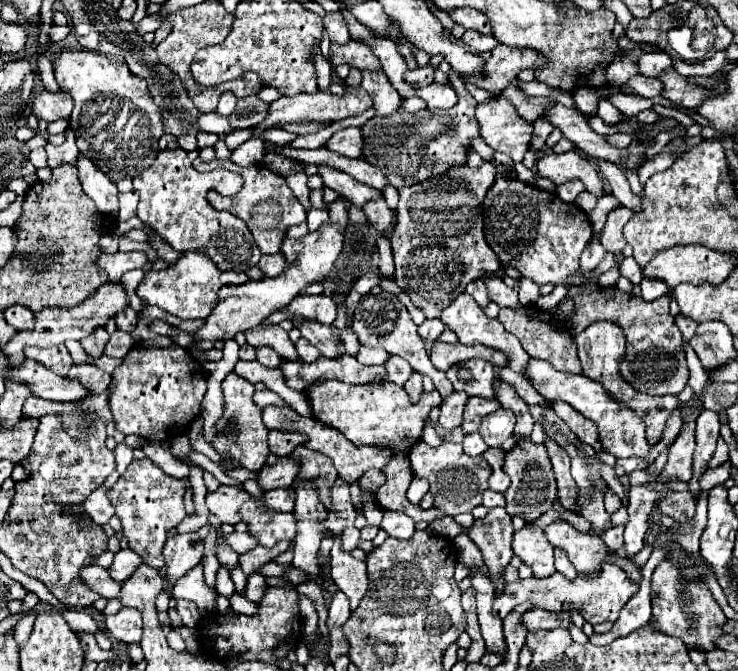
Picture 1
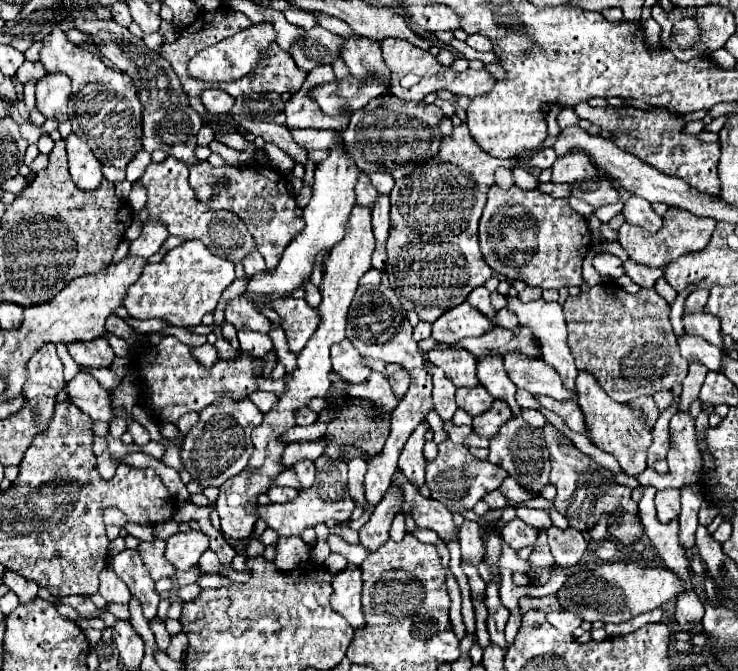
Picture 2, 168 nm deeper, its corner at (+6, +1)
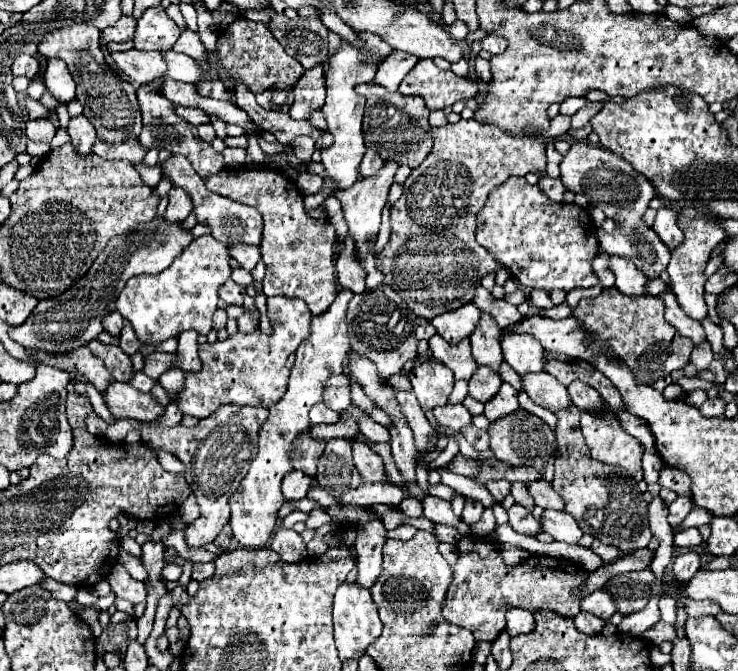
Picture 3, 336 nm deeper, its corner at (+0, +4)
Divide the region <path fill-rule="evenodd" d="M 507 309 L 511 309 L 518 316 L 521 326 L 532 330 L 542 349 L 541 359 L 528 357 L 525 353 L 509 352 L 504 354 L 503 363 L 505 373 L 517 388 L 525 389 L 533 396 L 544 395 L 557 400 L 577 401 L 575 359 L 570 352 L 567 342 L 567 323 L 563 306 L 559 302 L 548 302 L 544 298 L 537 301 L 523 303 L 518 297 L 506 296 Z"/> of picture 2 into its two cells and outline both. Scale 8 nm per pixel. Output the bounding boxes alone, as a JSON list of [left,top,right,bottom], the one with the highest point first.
[[505,296,579,392],[503,352,577,401]]

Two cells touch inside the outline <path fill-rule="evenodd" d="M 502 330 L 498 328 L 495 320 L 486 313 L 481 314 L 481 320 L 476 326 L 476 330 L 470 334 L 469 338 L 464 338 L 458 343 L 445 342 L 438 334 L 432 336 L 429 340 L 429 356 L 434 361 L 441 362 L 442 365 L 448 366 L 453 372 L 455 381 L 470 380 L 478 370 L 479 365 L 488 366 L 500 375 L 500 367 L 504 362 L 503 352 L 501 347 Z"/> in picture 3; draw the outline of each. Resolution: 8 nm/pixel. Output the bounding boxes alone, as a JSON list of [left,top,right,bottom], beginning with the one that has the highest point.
[[469,313,504,375],[429,334,479,381]]

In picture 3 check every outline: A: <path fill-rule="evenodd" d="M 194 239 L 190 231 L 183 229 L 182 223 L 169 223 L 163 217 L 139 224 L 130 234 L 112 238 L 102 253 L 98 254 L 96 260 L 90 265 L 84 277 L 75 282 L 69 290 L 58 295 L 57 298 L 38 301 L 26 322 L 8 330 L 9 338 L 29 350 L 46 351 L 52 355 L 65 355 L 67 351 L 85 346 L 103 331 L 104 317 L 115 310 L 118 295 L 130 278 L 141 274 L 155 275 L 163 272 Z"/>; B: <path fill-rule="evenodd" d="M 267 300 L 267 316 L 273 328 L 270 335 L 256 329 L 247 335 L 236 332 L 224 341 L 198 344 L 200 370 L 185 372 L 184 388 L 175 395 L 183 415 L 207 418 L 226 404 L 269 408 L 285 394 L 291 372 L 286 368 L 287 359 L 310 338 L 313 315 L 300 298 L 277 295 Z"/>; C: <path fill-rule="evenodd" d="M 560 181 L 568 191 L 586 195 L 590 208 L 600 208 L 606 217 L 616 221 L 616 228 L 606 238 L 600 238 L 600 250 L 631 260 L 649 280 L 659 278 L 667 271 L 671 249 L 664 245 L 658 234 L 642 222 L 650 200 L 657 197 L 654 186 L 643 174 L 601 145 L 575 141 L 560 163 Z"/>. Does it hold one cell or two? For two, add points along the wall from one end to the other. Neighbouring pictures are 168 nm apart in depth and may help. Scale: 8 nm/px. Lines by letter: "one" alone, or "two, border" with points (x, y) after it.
A: one
B: one
C: one

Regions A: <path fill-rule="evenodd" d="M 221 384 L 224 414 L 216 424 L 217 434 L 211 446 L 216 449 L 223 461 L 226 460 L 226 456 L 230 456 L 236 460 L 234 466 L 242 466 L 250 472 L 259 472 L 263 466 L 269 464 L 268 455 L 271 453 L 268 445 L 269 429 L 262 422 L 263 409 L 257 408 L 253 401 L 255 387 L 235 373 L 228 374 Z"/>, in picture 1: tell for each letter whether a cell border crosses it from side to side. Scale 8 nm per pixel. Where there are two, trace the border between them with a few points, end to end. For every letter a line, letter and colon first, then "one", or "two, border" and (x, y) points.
A: one

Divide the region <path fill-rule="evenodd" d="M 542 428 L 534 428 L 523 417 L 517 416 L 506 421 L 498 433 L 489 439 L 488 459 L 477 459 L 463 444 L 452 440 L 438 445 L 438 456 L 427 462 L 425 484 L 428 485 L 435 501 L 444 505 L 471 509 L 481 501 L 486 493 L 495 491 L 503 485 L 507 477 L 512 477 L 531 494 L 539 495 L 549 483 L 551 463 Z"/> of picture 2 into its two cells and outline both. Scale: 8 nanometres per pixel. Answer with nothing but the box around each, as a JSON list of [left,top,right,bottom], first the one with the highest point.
[[488,416,551,495],[425,439,509,510]]

